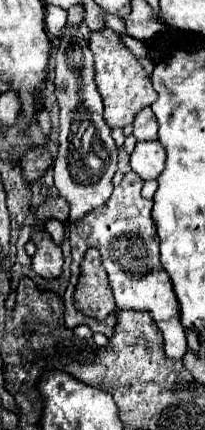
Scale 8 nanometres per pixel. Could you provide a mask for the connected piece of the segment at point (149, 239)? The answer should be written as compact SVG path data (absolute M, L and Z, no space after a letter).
M126 173L122 183L114 187L112 197L102 207L84 215L76 223L70 225L70 247L72 247L72 279L64 293L64 319L70 329L76 325L88 325L94 333L104 333L106 337L114 335L114 327L108 323L100 323L94 317L86 317L78 313L74 307L74 289L76 289L76 265L82 263L86 249L96 247L102 255L102 263L108 269L110 287L114 293L116 309L132 309L132 311L148 311L156 321L158 329L164 337L164 351L170 359L182 359L188 351L186 347L186 331L180 323L180 309L176 303L176 295L172 291L172 283L168 273L160 263L160 239L156 235L156 227L152 221L152 199L144 199L140 195L144 181L136 173Z

